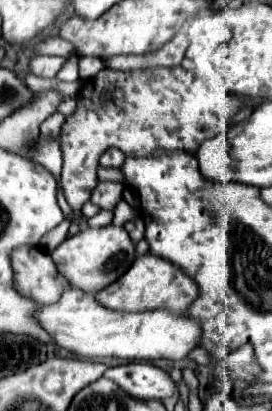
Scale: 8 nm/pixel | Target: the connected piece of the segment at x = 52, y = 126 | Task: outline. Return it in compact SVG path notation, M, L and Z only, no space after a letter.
M53 114L53 116L49 116L43 124L41 124L41 134L45 134L45 136L57 136L59 134L59 130L61 130L61 126L63 126L63 122L65 122L65 116L63 114Z

